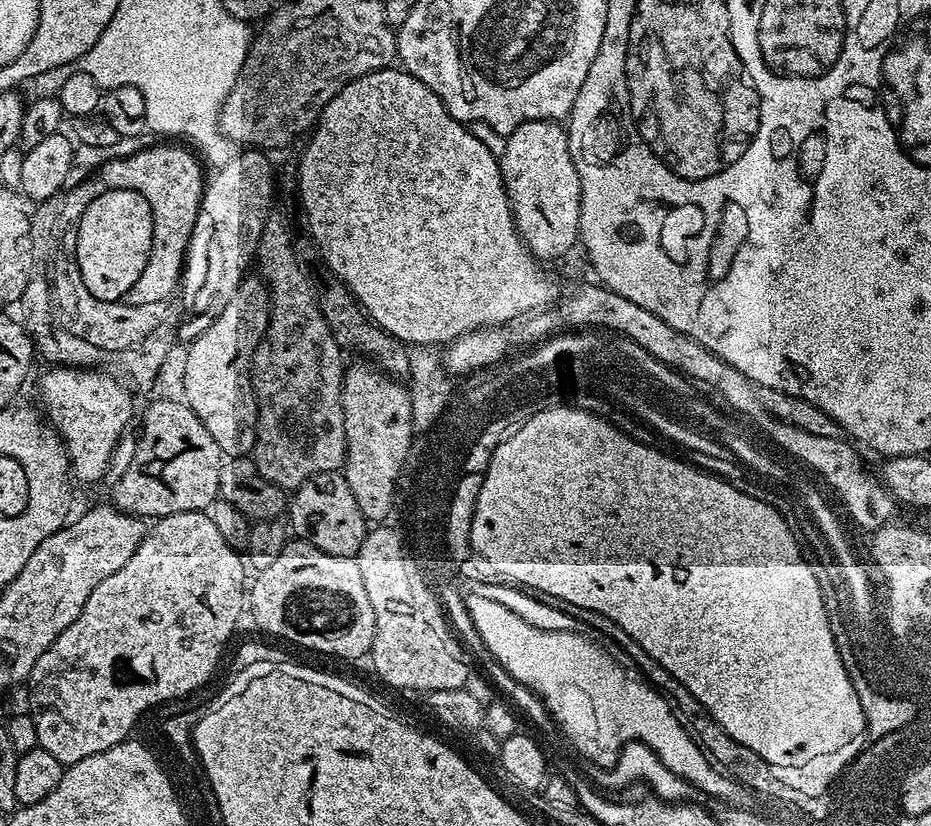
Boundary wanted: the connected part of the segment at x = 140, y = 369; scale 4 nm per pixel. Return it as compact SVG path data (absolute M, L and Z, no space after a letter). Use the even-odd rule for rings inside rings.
M36 262L32 266L25 289L22 290L22 294L17 300L16 310L20 312L18 316L21 324L31 338L33 349L39 359L41 357L52 366L105 370L113 375L128 392L139 396L139 394L146 394L151 390L162 366L169 358L175 344L178 344L179 329L183 324L184 314L181 312L181 306L175 304L173 303L166 309L161 323L152 334L142 340L140 345L120 351L106 351L57 328L51 312L47 266L44 262Z

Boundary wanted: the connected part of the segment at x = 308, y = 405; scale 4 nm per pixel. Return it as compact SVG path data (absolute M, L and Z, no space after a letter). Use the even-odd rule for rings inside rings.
M270 218L267 222L264 223L264 229L262 230L262 238L260 239L260 245L256 248L256 258L255 263L260 264L260 269L258 269L258 275L261 280L264 281L265 284L268 285L268 294L270 297L270 311L268 313L268 329L264 332L264 337L261 338L259 346L256 347L256 353L252 355L252 390L256 393L256 447L254 449L254 459L256 465L258 466L258 470L262 474L262 478L266 478L270 482L274 482L279 488L283 488L285 490L295 490L300 487L300 485L306 483L311 476L317 476L318 474L322 474L323 472L335 472L337 470L343 469L344 467L344 457L348 455L348 446L346 442L346 426L344 425L344 410L343 404L340 401L340 395L344 390L344 369L346 367L346 360L343 360L340 355L342 355L342 349L338 342L332 337L332 332L330 330L330 326L325 322L322 314L319 312L319 306L316 305L314 299L313 289L310 287L310 280L308 284L308 276L304 271L306 271L305 265L301 263L300 257L298 257L297 252L293 248L293 233L288 233L288 228L283 224L282 221L276 220L276 218Z

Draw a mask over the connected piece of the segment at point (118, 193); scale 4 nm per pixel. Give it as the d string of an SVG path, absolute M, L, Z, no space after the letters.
M123 187L96 196L77 228L76 260L86 290L96 299L123 301L146 270L151 246L152 214L142 195Z

